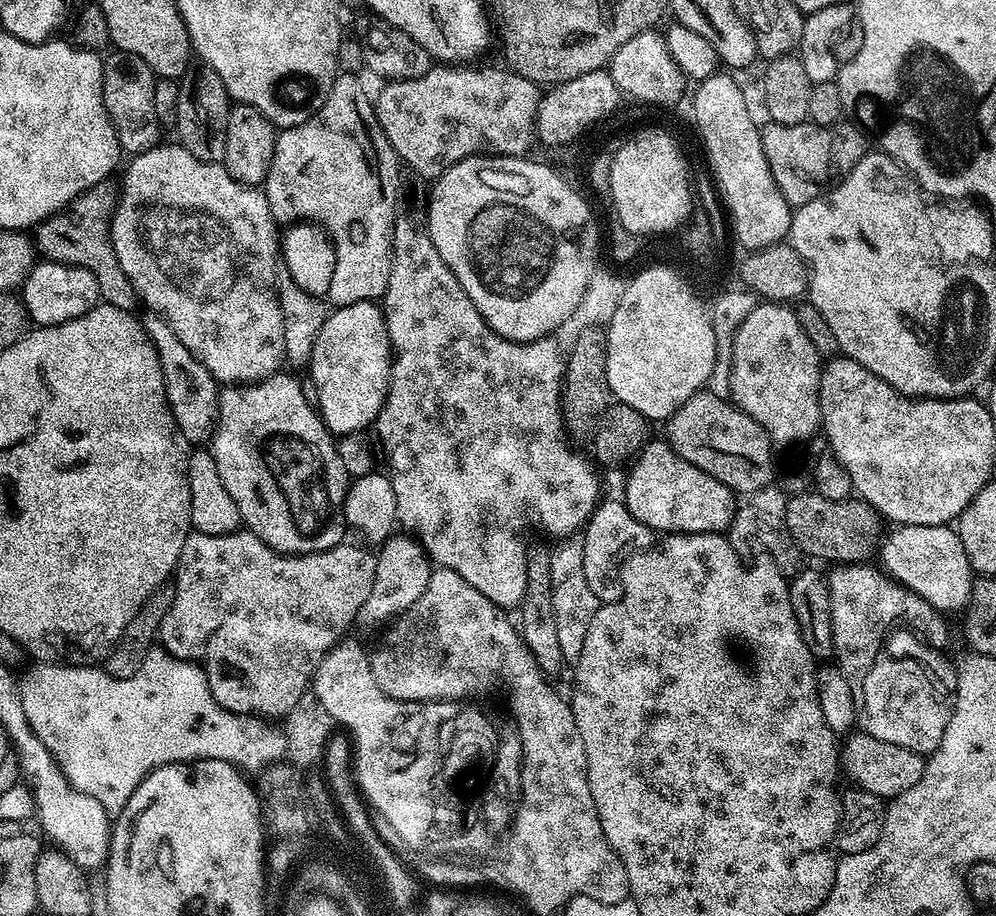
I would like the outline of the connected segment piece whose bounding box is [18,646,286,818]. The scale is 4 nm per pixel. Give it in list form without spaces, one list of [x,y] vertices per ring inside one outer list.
[[[153,647],[152,651],[146,654],[144,661],[140,663],[139,670],[134,675],[127,676],[125,680],[119,680],[116,676],[111,676],[100,666],[49,664],[47,662],[36,662],[31,666],[33,668],[25,676],[21,675],[18,680],[22,710],[25,711],[26,722],[30,726],[30,730],[42,742],[42,746],[46,746],[46,750],[56,760],[56,765],[60,768],[64,777],[67,778],[68,783],[73,788],[77,788],[82,794],[90,794],[90,798],[98,798],[98,802],[102,802],[102,806],[108,812],[109,817],[119,816],[126,806],[126,802],[130,802],[130,794],[134,794],[134,790],[138,790],[138,786],[154,769],[167,764],[183,764],[190,760],[221,760],[222,762],[235,764],[241,770],[249,770],[248,768],[260,768],[263,764],[272,766],[285,755],[286,735],[283,727],[277,726],[275,728],[272,725],[275,723],[269,722],[256,714],[241,714],[226,710],[212,697],[212,691],[208,685],[208,676],[203,667],[191,659],[182,660],[177,656],[172,656],[171,653],[165,652],[163,647]]]

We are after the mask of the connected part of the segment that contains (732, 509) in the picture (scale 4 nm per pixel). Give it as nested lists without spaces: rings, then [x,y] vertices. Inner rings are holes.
[[[649,439],[634,463],[622,499],[638,522],[660,534],[723,533],[731,526],[738,507],[732,489],[718,482],[718,478],[710,478],[710,474],[698,470],[698,466],[690,466],[690,462],[686,462],[686,458],[679,456],[663,439]]]

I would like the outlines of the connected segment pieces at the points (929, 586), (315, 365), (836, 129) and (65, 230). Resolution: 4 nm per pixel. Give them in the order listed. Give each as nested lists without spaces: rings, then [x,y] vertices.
[[[906,524],[892,531],[896,532],[890,533],[889,536],[887,533],[886,539],[878,549],[878,560],[881,560],[879,563],[883,571],[914,594],[926,598],[926,602],[930,602],[930,606],[941,614],[956,611],[959,613],[967,609],[974,573],[960,541],[959,531],[955,527],[942,524]]]
[[[371,300],[354,302],[329,311],[314,342],[310,365],[310,377],[317,383],[321,399],[318,411],[329,432],[341,438],[375,425],[388,393],[392,355],[392,345],[388,343],[386,322],[379,303]]]
[[[768,122],[765,123],[766,126],[763,125],[760,133],[762,150],[766,154],[766,162],[770,166],[772,177],[778,182],[778,186],[788,204],[799,206],[824,195],[829,188],[839,184],[844,177],[848,176],[850,170],[854,170],[854,166],[858,166],[858,162],[864,157],[864,153],[869,151],[870,144],[864,137],[867,135],[855,123],[852,124],[841,122],[830,126],[818,126],[811,122],[803,124],[774,124]]]
[[[111,179],[98,182],[49,220],[37,224],[34,229],[34,247],[45,261],[90,270],[90,274],[94,274],[94,282],[98,282],[101,301],[132,312],[135,304],[138,304],[136,290],[130,278],[126,278],[122,266],[118,266],[118,258],[112,249],[112,216],[118,201],[118,188],[112,183]]]

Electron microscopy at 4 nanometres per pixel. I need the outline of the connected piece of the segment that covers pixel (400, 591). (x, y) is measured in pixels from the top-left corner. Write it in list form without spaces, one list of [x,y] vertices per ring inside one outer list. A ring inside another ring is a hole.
[[[392,534],[379,545],[380,552],[378,551],[376,556],[376,573],[372,593],[370,598],[366,598],[358,617],[361,625],[363,623],[383,625],[399,616],[410,606],[414,606],[418,598],[422,598],[422,590],[426,590],[426,582],[430,582],[433,565],[419,539],[408,536]]]

